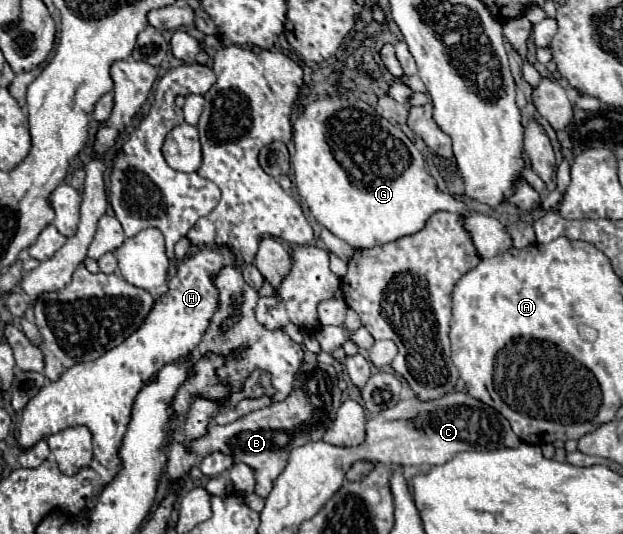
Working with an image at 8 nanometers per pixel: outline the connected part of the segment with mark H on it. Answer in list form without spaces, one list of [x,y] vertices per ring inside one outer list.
[[[205,246],[193,256],[187,256],[177,266],[177,274],[167,280],[167,292],[155,300],[143,324],[127,340],[107,350],[97,360],[67,368],[57,382],[49,382],[35,398],[29,400],[21,416],[21,430],[17,438],[19,448],[31,448],[45,434],[85,424],[93,434],[93,458],[109,470],[119,468],[119,448],[131,420],[135,396],[163,366],[193,354],[211,322],[211,316],[217,312],[219,290],[213,284],[213,276],[217,276],[223,266],[235,264],[237,262],[229,246]]]

